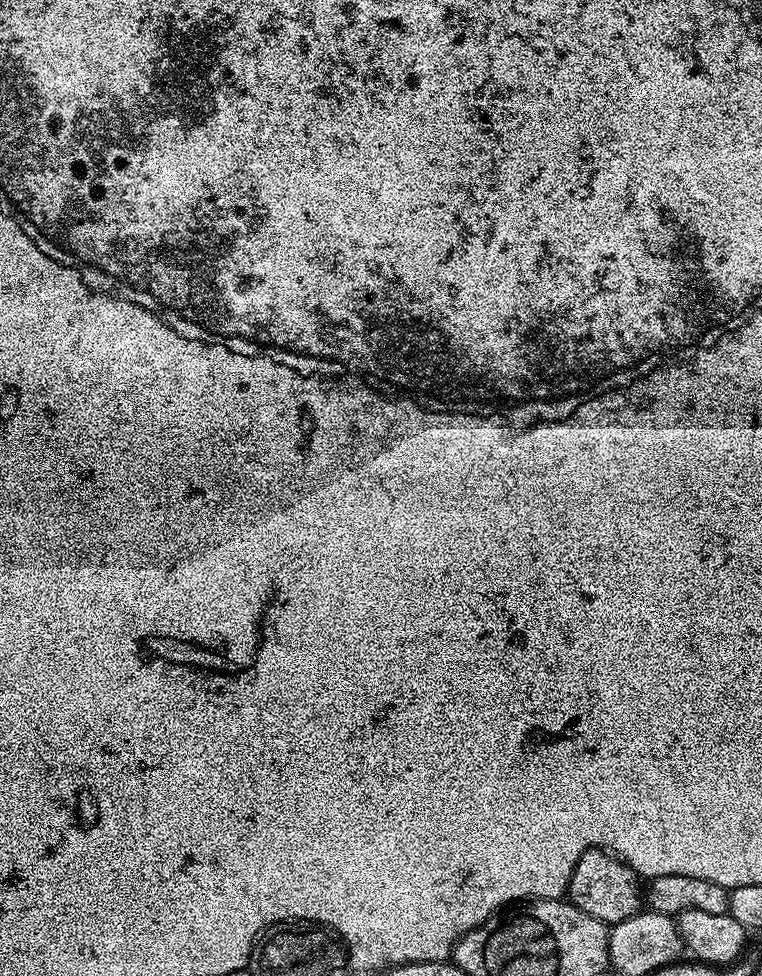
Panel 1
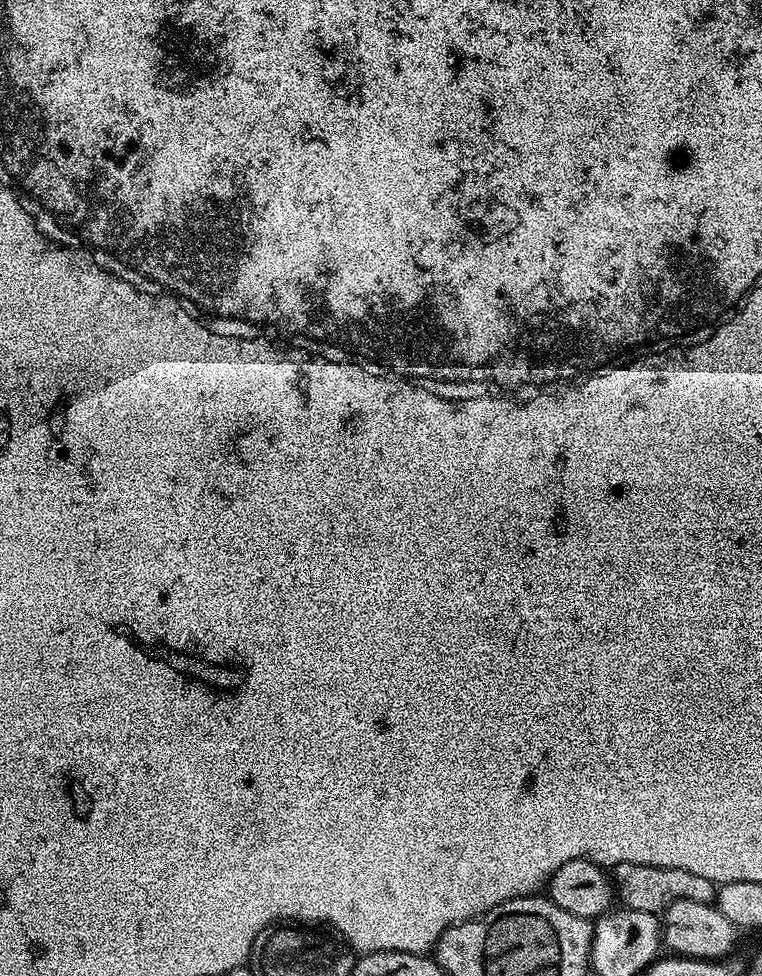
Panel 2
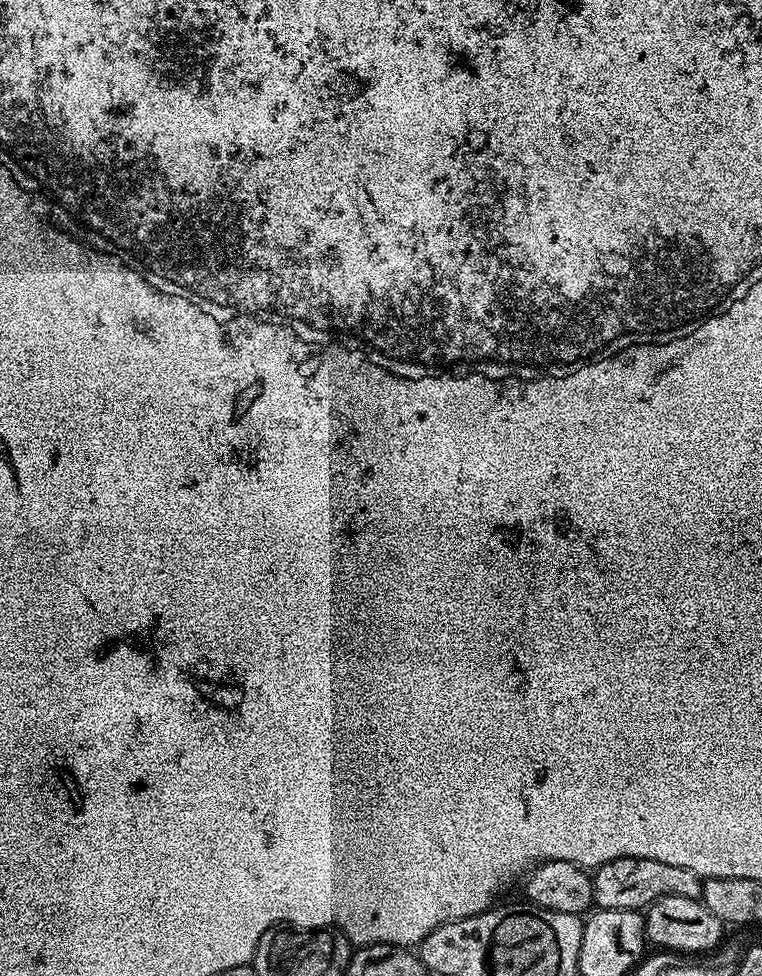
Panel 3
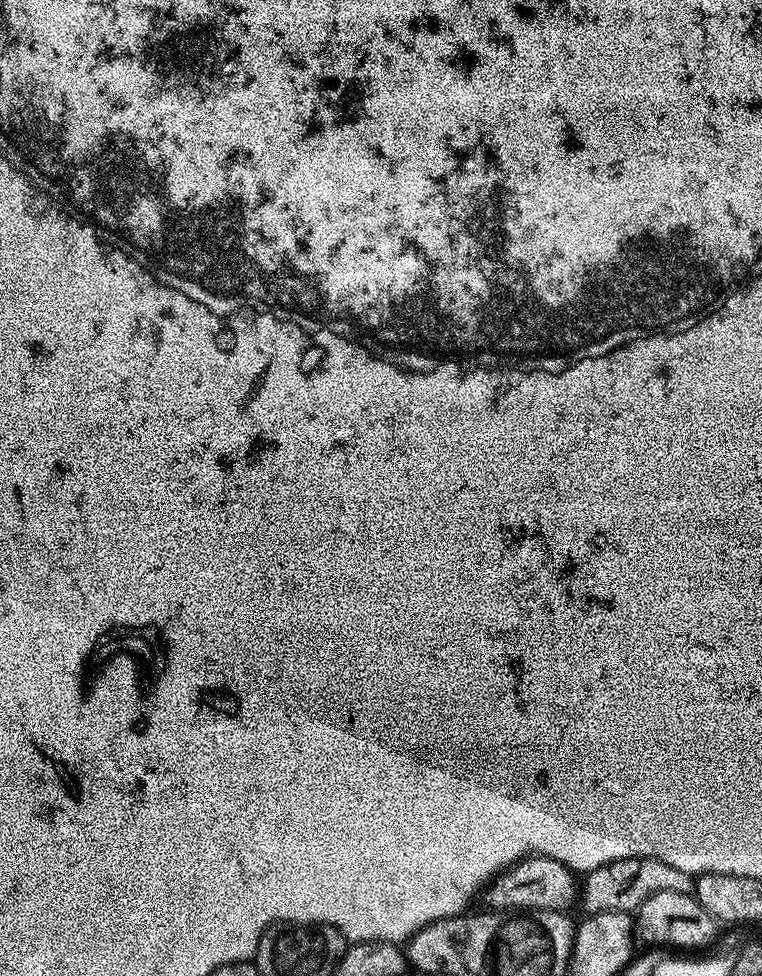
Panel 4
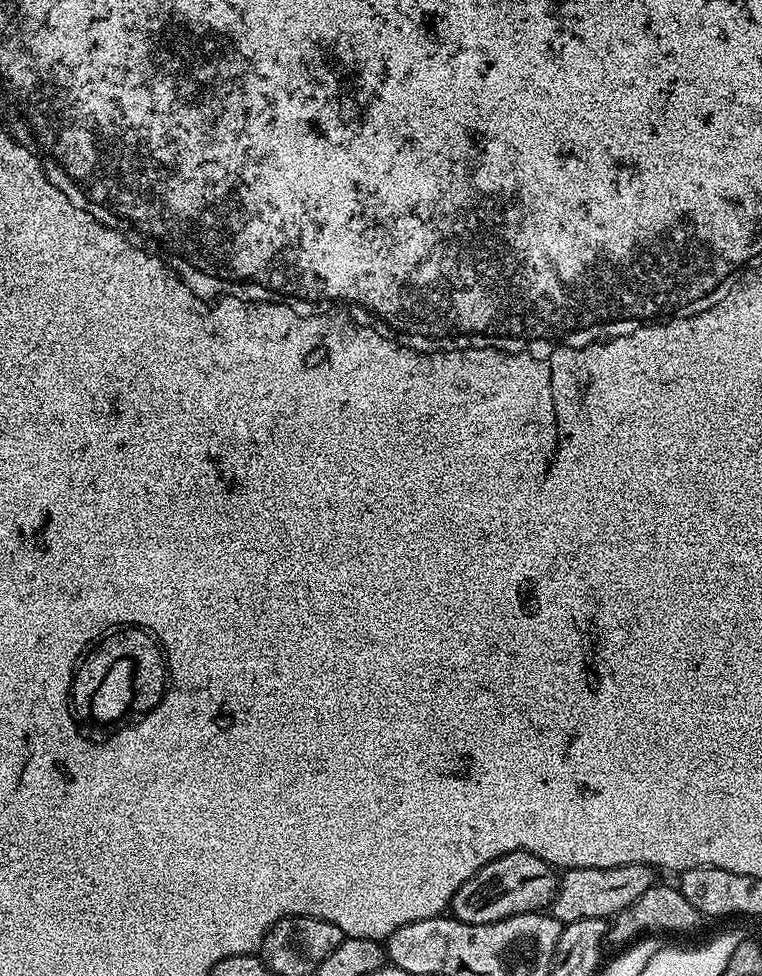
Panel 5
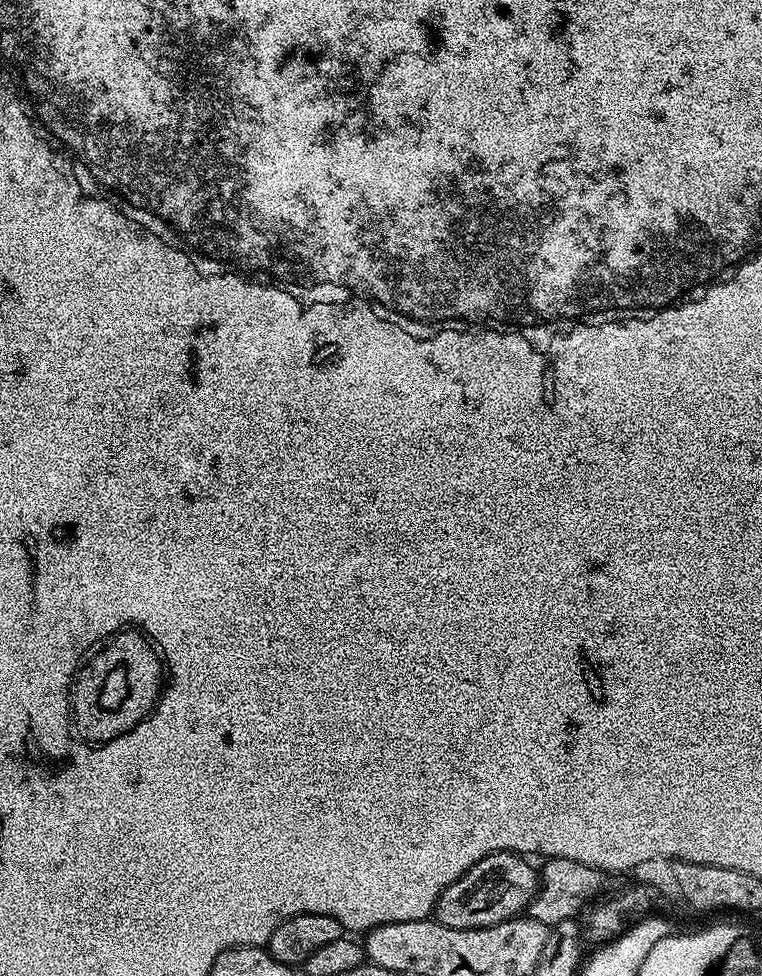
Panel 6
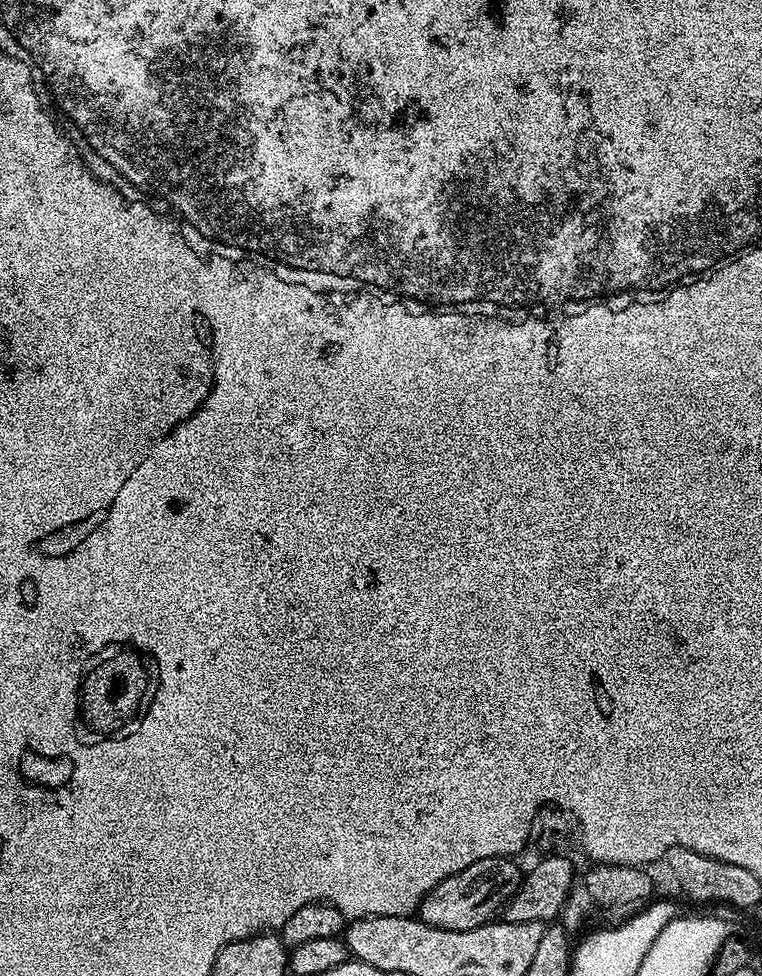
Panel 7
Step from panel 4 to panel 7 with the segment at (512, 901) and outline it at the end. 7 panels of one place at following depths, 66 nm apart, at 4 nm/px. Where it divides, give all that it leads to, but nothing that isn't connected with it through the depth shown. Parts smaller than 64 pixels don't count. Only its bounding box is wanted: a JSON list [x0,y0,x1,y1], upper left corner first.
[418,856,522,930]

